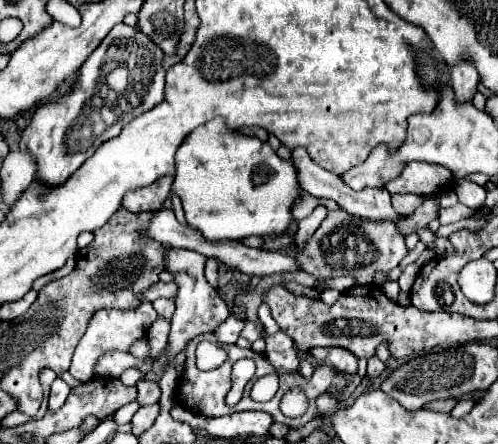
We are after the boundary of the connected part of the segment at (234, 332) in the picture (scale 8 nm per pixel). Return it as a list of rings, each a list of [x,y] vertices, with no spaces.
[[[231,315],[223,325],[217,327],[215,335],[217,335],[217,339],[219,339],[221,343],[235,343],[237,337],[239,337],[239,333],[241,333],[241,329],[243,329],[243,325],[245,325],[243,321],[239,321],[239,319],[235,319],[235,317]]]

